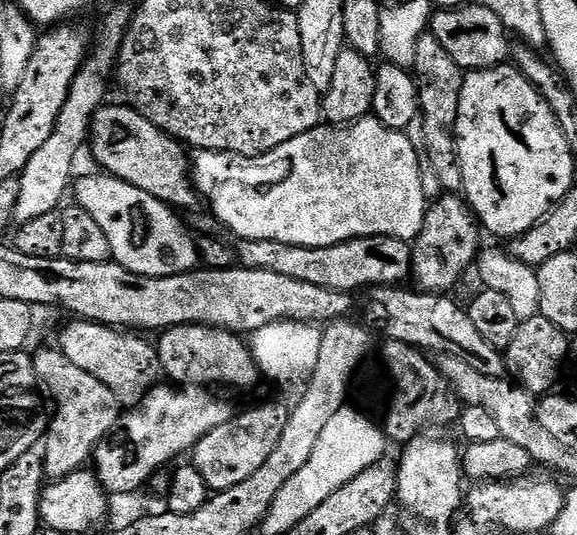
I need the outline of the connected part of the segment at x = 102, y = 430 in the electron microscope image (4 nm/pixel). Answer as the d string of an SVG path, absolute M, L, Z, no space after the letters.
M58 347L43 348L33 356L34 366L38 379L38 385L44 387L53 398L53 411L49 421L49 428L43 439L42 458L44 460L44 472L46 479L57 481L60 478L65 478L71 472L82 469L93 455L98 443L102 441L113 430L114 424L118 421L121 415L121 405L118 398L115 396L111 388L103 384L101 380L97 380L89 372L84 372L83 368L76 367L67 359L67 356L62 354Z

